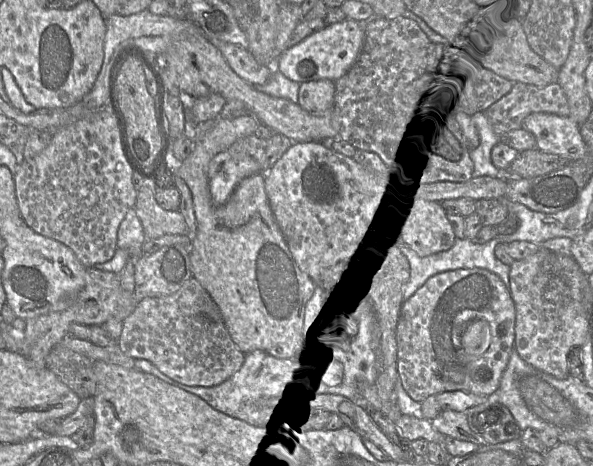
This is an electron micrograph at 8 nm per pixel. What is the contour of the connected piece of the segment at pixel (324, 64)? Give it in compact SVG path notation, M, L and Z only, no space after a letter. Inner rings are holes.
M345 19L340 23L327 25L300 43L289 47L278 58L278 69L290 80L304 83L321 79L336 81L355 63L364 44L364 23Z

